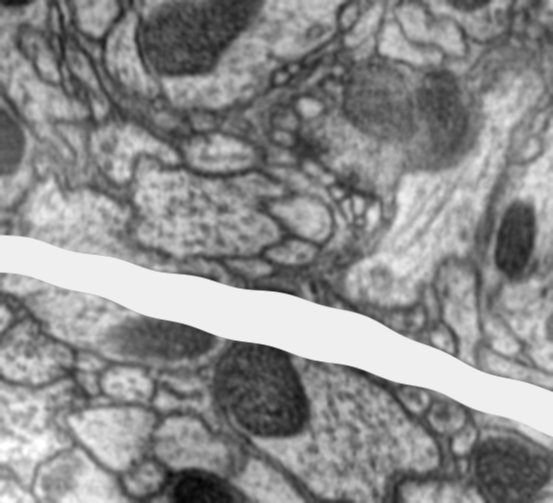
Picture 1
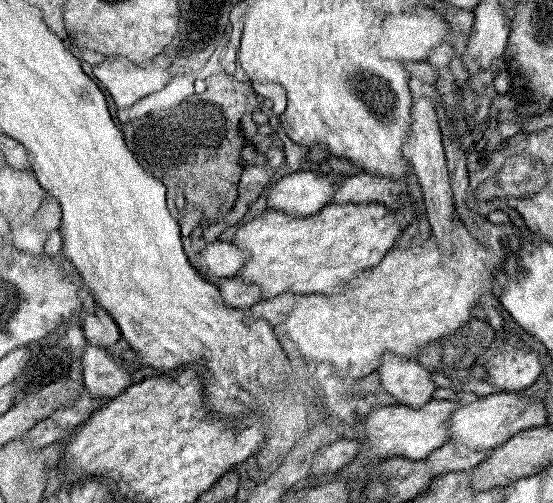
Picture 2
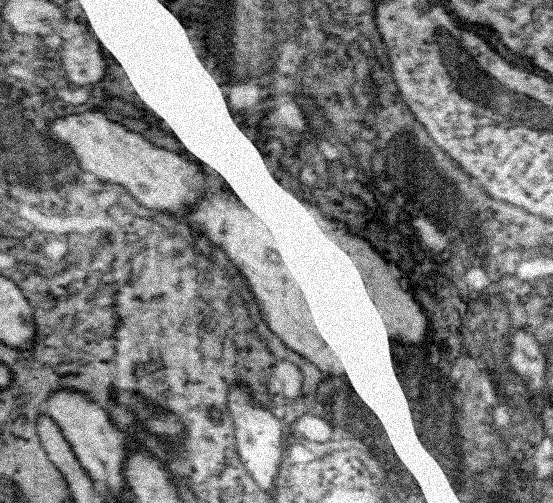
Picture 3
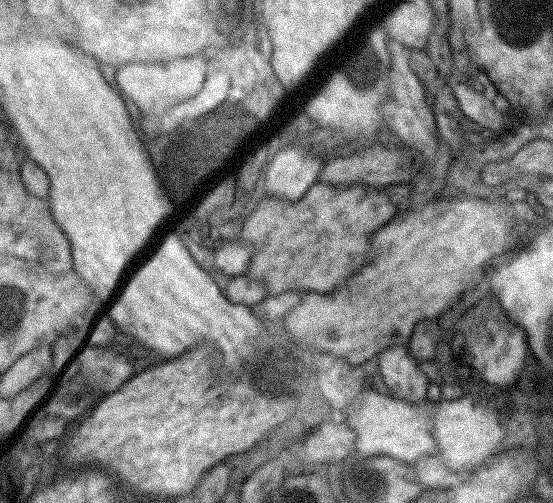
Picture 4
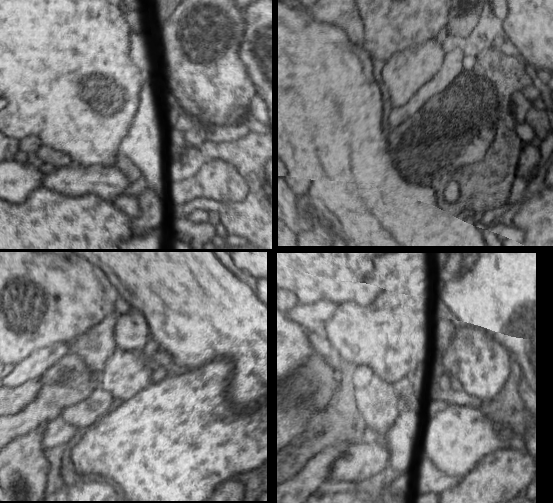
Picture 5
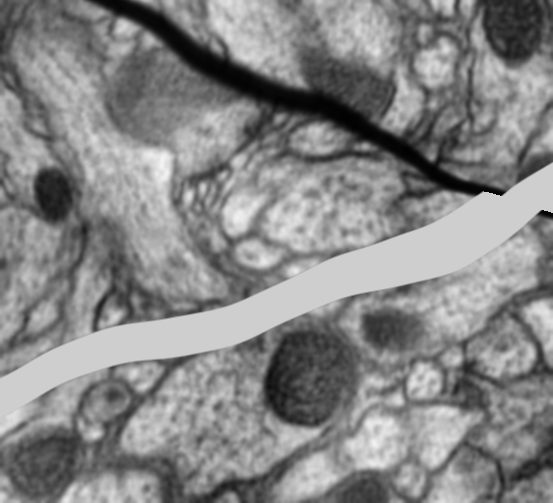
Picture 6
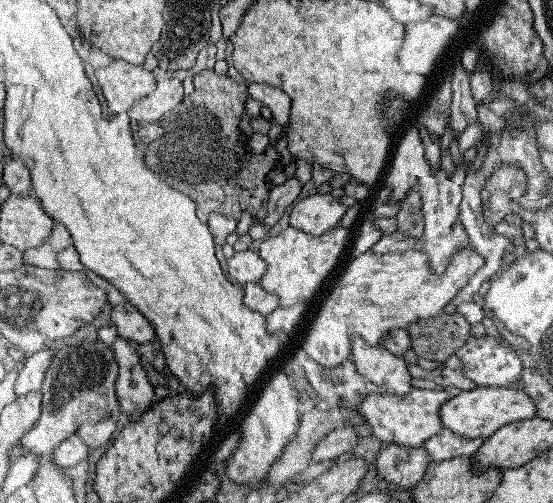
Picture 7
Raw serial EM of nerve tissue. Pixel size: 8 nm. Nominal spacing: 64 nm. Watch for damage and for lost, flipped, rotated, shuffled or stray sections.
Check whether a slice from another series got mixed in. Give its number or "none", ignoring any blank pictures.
3

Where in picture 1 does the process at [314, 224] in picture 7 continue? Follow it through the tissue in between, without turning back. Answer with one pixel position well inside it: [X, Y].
[215, 153]

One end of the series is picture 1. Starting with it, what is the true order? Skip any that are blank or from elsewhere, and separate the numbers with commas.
1, 6, 4, 5, 2, 7

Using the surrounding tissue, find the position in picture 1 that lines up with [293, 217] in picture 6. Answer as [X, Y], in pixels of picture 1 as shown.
[250, 228]

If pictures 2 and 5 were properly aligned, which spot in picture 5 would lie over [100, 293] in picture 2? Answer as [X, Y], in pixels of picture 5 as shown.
[130, 291]

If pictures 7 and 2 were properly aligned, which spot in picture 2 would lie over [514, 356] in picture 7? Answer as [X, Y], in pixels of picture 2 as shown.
[533, 360]

